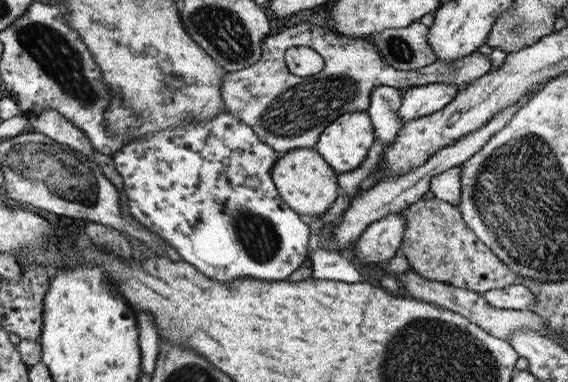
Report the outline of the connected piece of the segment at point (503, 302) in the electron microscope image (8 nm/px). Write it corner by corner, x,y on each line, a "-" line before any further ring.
523,283
501,289
486,290
482,298
492,308
506,310
528,310
534,302
533,294

